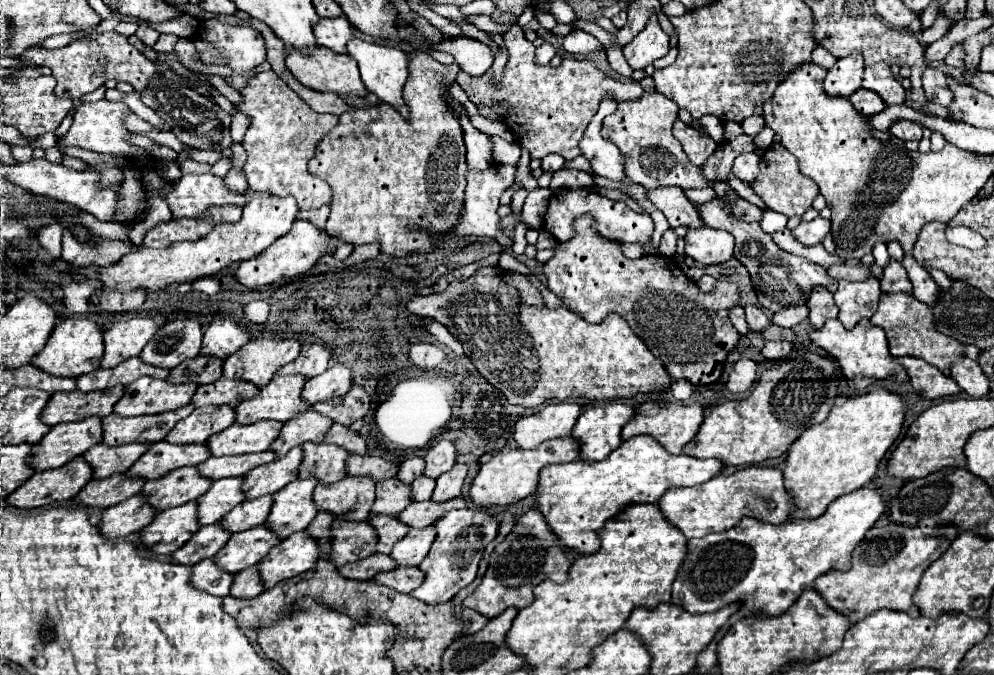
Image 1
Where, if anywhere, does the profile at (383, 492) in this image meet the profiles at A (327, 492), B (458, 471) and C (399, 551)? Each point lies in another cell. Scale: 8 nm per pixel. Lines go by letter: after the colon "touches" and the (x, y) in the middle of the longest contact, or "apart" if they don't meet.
A: touches (374, 497)
B: apart
C: apart

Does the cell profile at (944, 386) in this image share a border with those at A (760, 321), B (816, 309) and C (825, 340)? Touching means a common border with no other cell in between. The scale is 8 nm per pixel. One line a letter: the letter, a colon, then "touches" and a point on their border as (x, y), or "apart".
A: apart
B: apart
C: touches (903, 367)

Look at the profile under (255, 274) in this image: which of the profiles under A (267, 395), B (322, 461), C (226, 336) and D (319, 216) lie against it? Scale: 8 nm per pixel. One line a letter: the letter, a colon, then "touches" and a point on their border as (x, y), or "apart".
A: apart
B: apart
C: apart
D: touches (311, 221)

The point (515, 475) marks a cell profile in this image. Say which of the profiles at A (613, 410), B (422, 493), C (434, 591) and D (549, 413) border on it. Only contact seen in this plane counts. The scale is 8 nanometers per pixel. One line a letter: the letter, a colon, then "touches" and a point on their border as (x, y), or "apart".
A: touches (579, 443)
B: apart
C: touches (483, 507)
D: touches (541, 442)

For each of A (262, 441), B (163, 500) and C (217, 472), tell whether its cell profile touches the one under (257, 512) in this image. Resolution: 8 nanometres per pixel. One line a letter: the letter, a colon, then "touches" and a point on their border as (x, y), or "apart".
A: apart
B: apart
C: apart

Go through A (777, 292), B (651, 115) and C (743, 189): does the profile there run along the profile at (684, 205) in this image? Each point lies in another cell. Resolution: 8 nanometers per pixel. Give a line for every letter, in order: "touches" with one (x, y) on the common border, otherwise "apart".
A: touches (699, 215)
B: touches (667, 185)
C: apart

